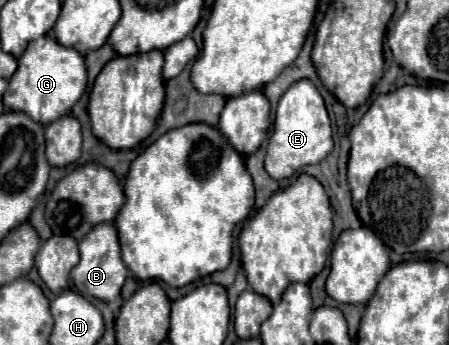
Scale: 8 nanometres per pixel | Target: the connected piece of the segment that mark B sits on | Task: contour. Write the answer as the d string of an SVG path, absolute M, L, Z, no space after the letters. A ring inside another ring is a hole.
M100 223L96 225L80 243L80 263L72 269L72 281L80 295L84 297L96 297L102 301L114 301L120 297L120 289L126 279L126 265L120 255L120 243L118 233L112 223Z

